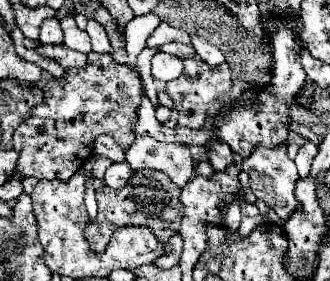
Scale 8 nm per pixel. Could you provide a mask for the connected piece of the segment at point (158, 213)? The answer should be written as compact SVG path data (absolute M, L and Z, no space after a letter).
M152 169L134 171L132 179L122 189L110 189L106 185L96 189L96 199L98 219L86 225L86 237L94 249L104 249L108 237L120 227L148 227L152 233L156 233L156 239L160 243L168 243L172 233L180 229L184 215L184 209L180 205L180 189L166 173Z

